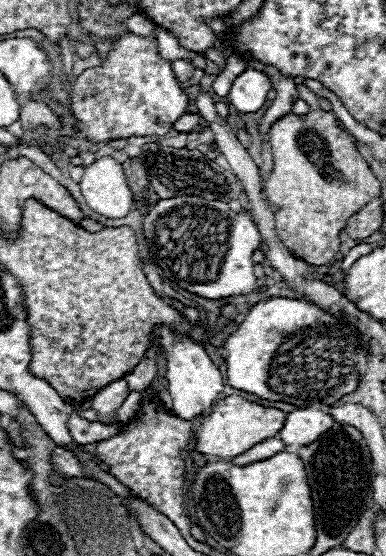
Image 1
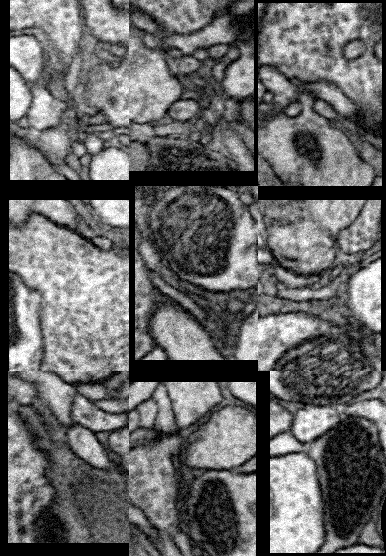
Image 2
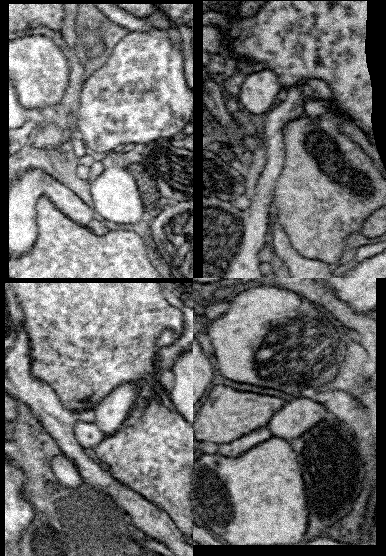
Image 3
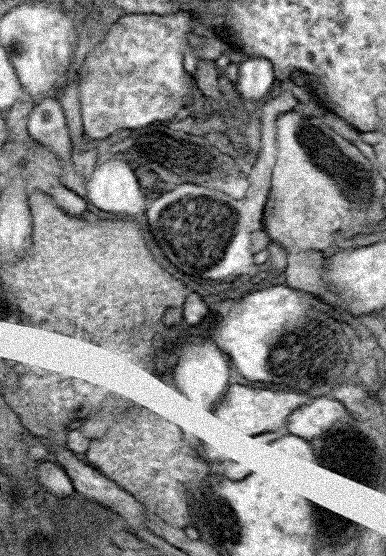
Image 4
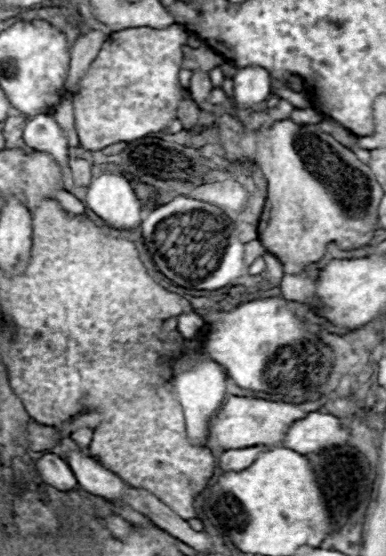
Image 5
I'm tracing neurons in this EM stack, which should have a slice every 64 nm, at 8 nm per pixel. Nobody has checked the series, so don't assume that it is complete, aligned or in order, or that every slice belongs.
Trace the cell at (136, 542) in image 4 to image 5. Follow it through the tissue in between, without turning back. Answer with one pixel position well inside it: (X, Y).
(121, 529)

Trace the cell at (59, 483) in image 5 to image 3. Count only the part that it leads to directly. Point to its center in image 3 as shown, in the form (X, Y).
(67, 474)

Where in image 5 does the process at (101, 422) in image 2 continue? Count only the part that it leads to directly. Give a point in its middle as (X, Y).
(83, 436)

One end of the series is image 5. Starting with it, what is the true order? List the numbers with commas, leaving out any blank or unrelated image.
5, 4, 3, 1, 2

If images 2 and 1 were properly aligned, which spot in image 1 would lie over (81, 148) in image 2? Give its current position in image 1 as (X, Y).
(72, 154)

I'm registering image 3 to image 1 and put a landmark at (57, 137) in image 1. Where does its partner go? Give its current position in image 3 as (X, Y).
(65, 141)

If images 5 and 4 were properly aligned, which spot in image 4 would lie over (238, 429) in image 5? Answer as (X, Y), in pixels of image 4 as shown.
(243, 418)

